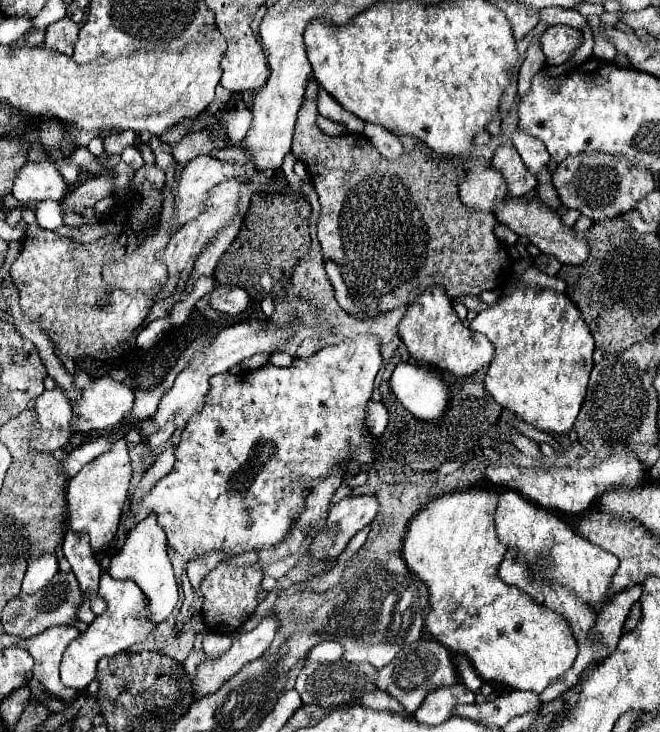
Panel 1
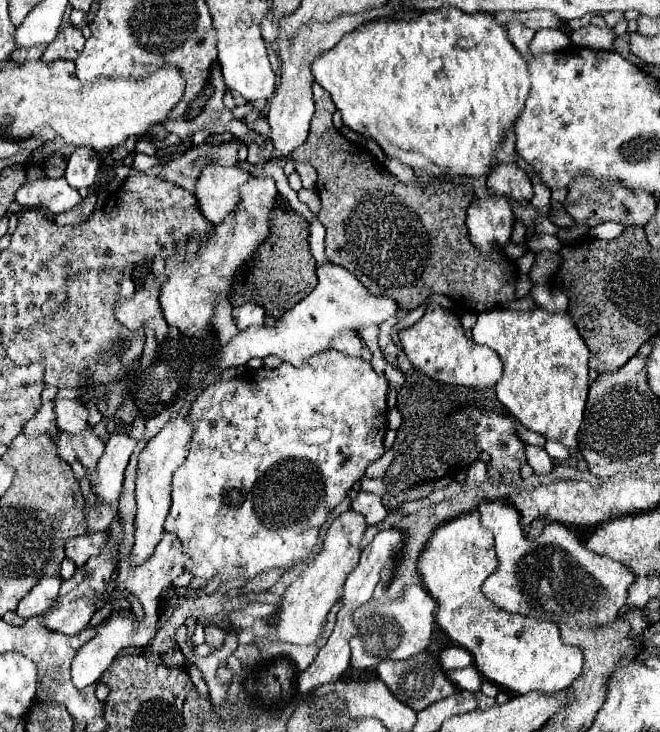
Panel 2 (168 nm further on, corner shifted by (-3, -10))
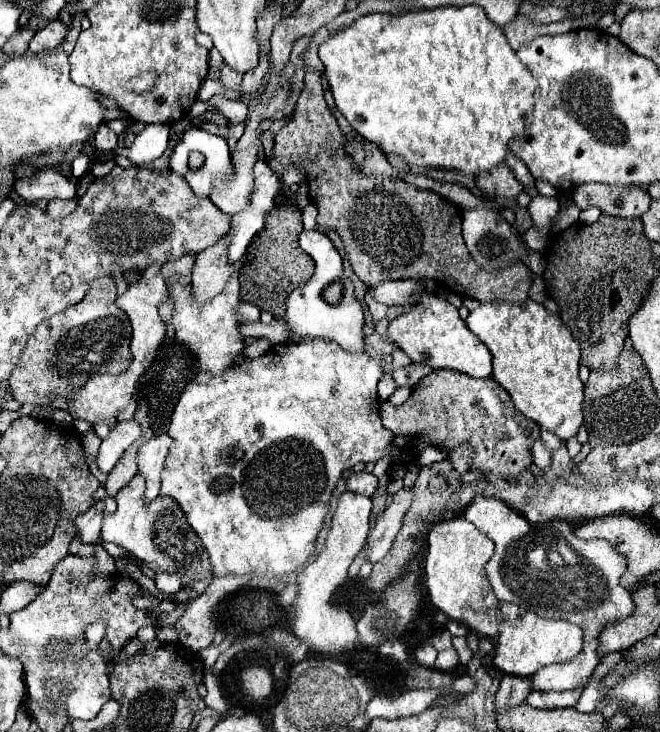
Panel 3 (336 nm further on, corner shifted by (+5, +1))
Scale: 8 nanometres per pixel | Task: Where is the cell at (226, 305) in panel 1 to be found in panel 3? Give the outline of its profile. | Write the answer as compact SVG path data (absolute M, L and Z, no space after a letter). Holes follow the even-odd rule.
M242 302L238 308L238 318L240 318L240 322L258 322L260 310L250 302Z

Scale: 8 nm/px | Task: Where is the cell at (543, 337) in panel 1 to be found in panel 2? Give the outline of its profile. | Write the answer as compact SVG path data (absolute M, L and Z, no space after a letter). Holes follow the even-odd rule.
M542 307L528 311L492 309L478 315L472 337L492 347L502 363L504 375L496 383L498 401L528 431L556 439L568 449L578 447L578 429L588 397L588 347L568 313L548 313Z

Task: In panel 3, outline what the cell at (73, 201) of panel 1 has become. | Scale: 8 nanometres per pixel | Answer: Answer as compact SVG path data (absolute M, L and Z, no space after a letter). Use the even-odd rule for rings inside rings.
M72 198L72 200L50 200L46 212L48 212L52 218L64 218L64 216L68 216L70 212L74 212L76 204L78 204L76 198Z

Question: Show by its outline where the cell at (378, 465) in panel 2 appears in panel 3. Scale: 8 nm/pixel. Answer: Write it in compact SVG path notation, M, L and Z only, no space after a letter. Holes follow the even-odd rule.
M434 370L416 384L404 404L392 406L384 402L380 418L394 436L426 434L446 454L454 448L470 446L474 450L470 470L480 474L490 472L504 480L514 480L532 466L532 444L540 438L540 426L514 408L508 392L496 380L472 378L456 370Z

